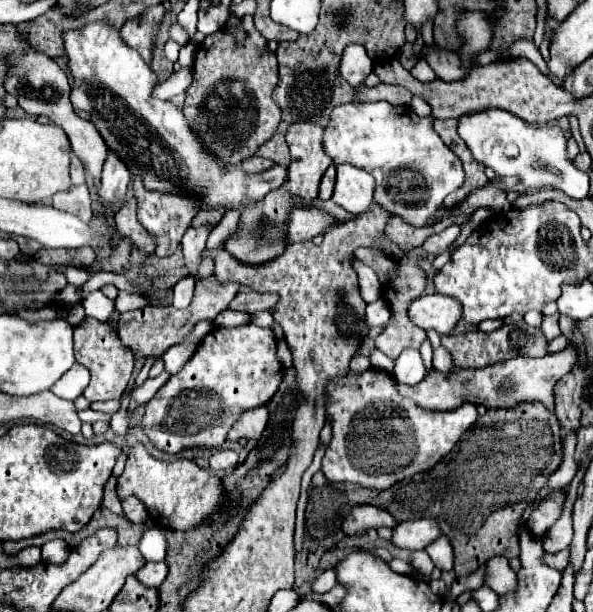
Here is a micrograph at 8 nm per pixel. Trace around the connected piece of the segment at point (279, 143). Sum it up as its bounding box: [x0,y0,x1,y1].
[258,135,290,167]

